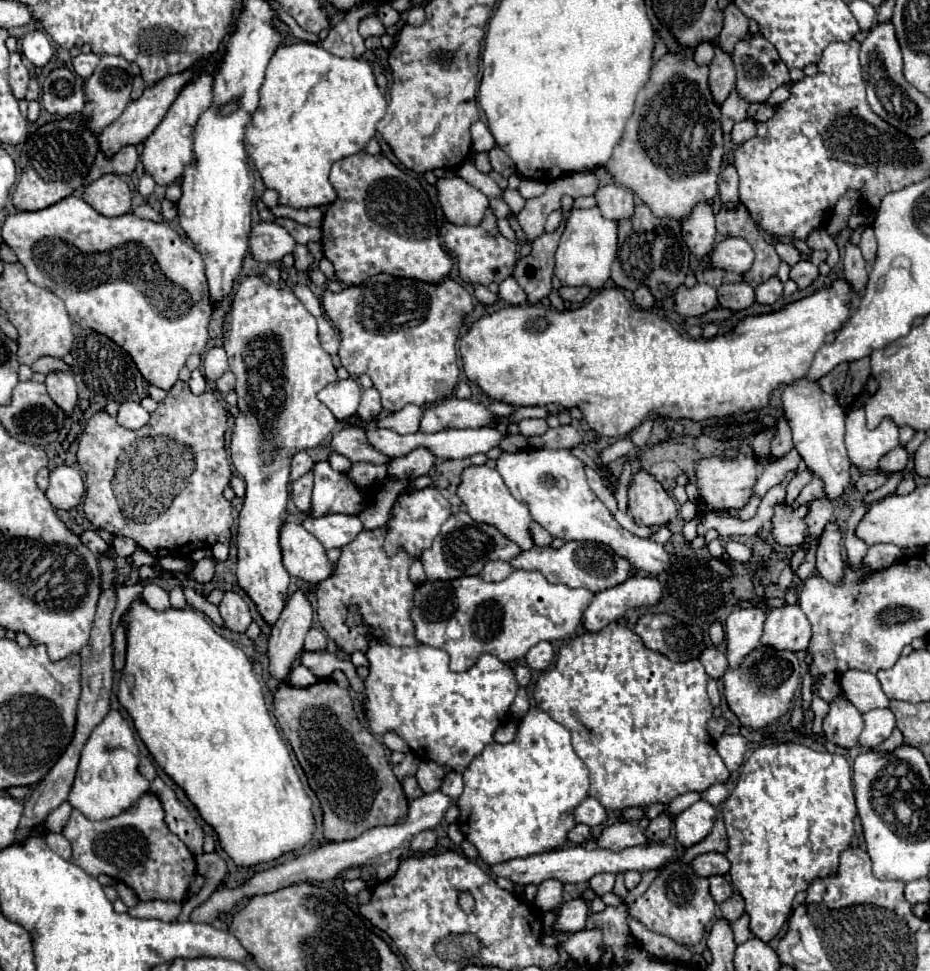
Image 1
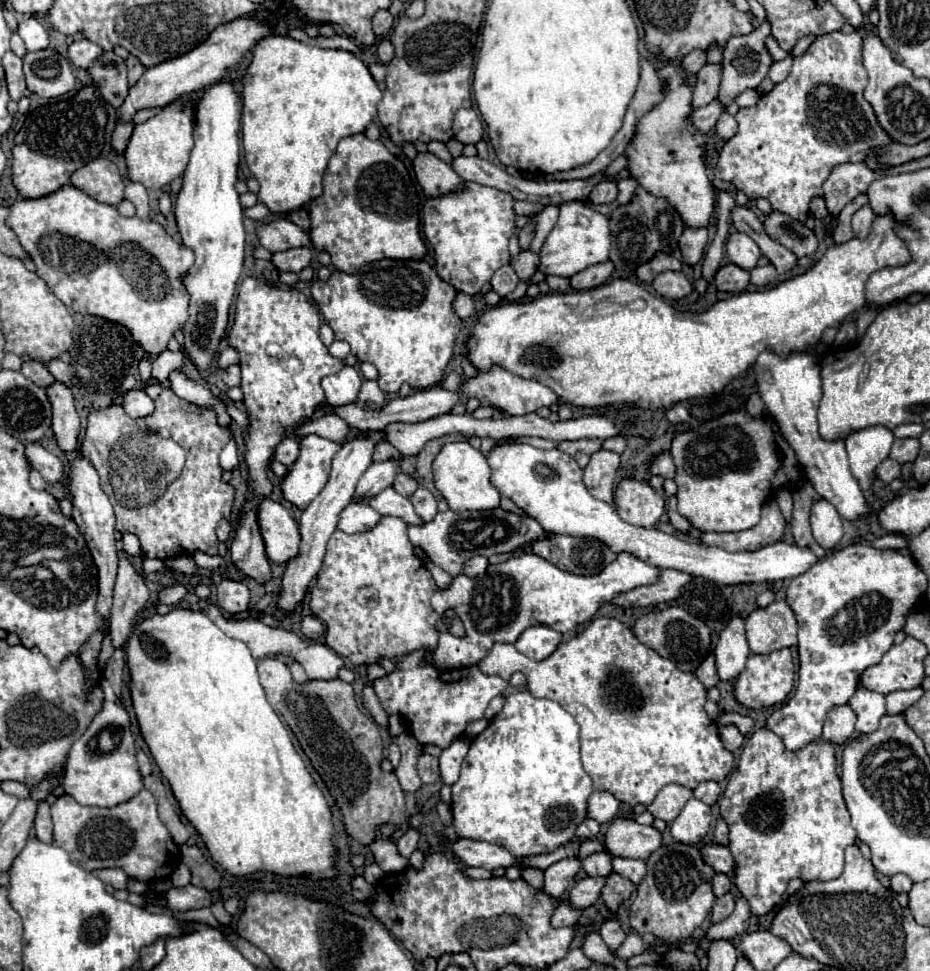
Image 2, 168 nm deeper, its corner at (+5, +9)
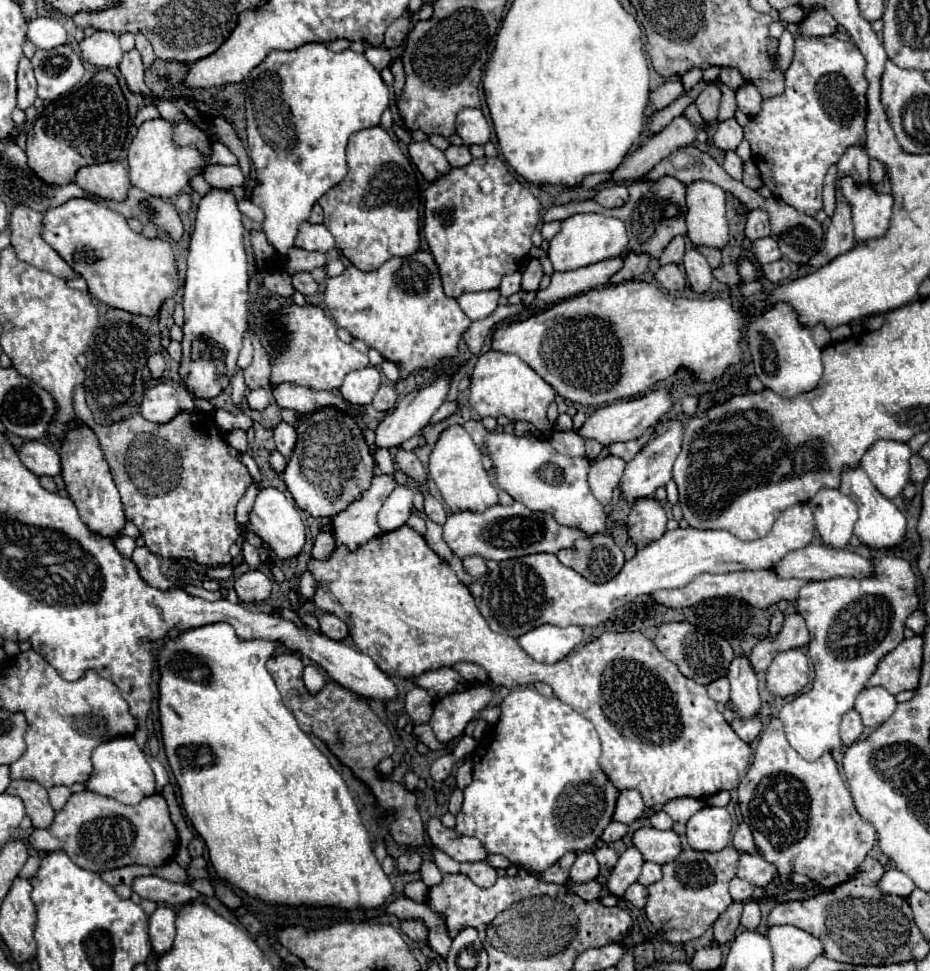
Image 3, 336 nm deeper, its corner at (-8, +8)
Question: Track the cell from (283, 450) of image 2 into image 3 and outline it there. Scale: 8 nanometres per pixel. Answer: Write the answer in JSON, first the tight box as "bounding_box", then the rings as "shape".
{"bounding_box":[274,422,296,458],"shape":[[[280,422],[276,428],[274,428],[274,442],[276,442],[276,450],[284,456],[284,458],[290,458],[292,452],[294,452],[294,446],[296,446],[296,430],[288,424],[288,422]]]}

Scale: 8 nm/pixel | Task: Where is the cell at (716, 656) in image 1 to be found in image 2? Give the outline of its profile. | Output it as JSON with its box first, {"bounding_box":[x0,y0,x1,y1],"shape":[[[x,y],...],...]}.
{"bounding_box":[695,653,719,689],"shape":[[[713,653],[707,655],[707,659],[699,665],[699,669],[695,671],[695,675],[697,675],[697,679],[705,685],[705,689],[715,687],[715,683],[719,681],[719,677],[717,677],[717,669],[715,669],[715,657],[713,657]]]}

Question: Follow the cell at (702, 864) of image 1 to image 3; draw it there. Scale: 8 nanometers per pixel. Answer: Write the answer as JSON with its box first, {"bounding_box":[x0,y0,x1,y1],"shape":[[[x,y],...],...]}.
{"bounding_box":[738,854,776,886],"shape":[[[740,854],[738,878],[748,880],[752,886],[768,886],[776,878],[776,868],[766,862],[760,854]]]}

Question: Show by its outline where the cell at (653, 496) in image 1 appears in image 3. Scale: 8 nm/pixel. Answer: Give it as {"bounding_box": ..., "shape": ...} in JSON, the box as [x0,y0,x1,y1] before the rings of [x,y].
{"bounding_box":[628,498,666,542],"shape":[[[640,498],[628,514],[630,542],[654,542],[666,532],[666,510],[656,498]]]}

